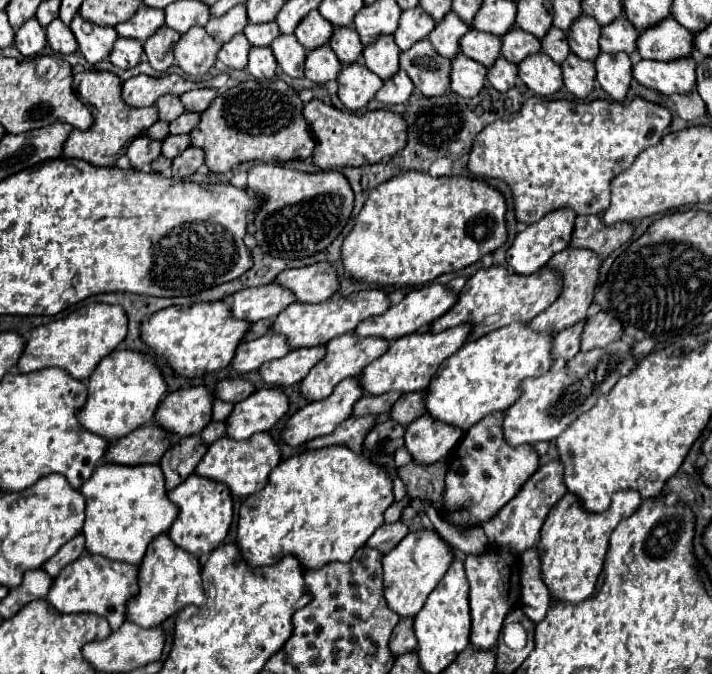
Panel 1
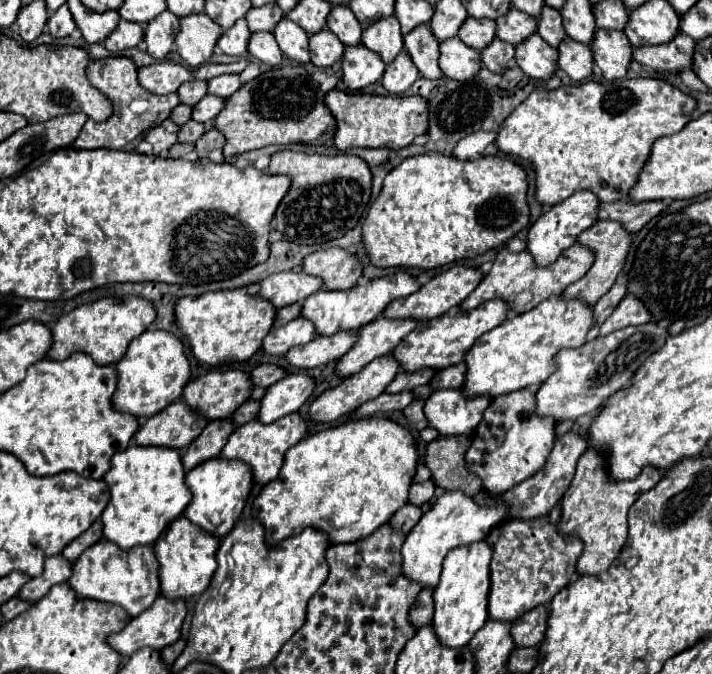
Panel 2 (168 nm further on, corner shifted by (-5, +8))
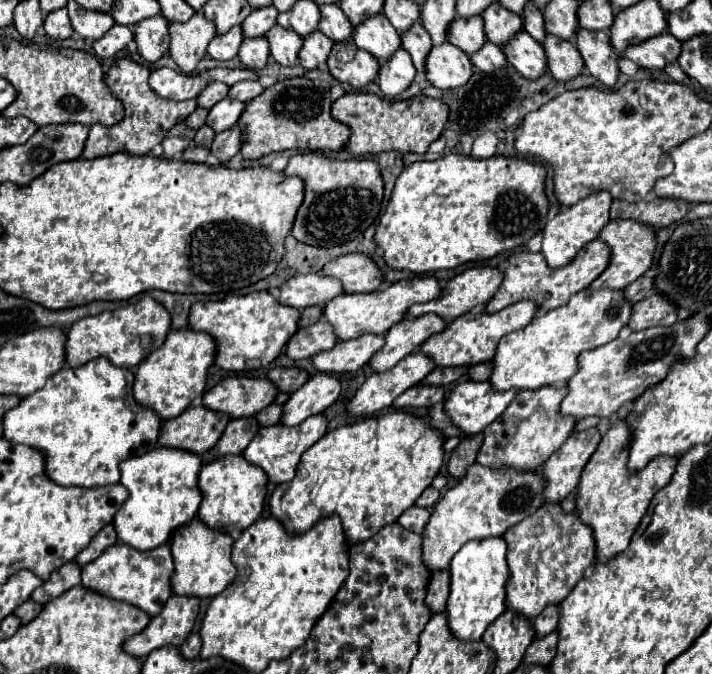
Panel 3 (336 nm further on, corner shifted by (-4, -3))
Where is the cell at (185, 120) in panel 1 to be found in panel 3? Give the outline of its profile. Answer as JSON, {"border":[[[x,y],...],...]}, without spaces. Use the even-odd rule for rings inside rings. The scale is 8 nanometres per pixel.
{"border":[[[226,97],[226,99],[222,99],[220,103],[216,103],[210,109],[208,119],[206,119],[206,125],[210,125],[216,133],[226,131],[226,129],[230,129],[230,127],[234,127],[238,123],[244,107],[246,107],[246,103],[234,101],[234,99]]]}

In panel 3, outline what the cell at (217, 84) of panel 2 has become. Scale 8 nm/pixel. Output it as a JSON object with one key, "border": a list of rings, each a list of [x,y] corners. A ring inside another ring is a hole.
{"border":[[[240,81],[240,83],[236,83],[236,85],[230,87],[228,97],[230,97],[230,99],[238,99],[238,101],[248,103],[250,99],[258,97],[264,89],[266,89],[266,87],[264,87],[262,83],[258,83],[258,81]]]}

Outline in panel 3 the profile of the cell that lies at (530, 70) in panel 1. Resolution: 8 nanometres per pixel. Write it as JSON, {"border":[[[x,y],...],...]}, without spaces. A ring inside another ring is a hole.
{"border":[[[522,31],[522,35],[514,35],[514,39],[510,39],[502,51],[508,63],[526,79],[538,79],[546,71],[544,49],[526,31]]]}

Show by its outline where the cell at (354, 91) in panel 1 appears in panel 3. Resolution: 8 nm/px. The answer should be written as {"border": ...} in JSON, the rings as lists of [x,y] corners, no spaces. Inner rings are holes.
{"border":[[[348,39],[342,43],[334,43],[328,57],[328,69],[338,81],[362,89],[366,83],[376,79],[378,59],[374,59],[368,51],[354,47],[354,41]]]}

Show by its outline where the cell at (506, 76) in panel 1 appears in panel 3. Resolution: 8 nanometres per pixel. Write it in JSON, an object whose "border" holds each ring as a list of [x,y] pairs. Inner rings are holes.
{"border":[[[486,41],[474,55],[470,55],[470,61],[474,63],[476,69],[486,71],[486,73],[492,73],[506,65],[506,57],[504,57],[502,49],[490,41]]]}

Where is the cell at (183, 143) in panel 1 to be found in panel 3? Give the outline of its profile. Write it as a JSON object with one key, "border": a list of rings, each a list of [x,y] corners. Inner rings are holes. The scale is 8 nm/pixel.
{"border":[[[204,125],[204,127],[200,127],[200,129],[198,129],[198,133],[196,133],[196,137],[194,137],[194,143],[196,143],[196,145],[210,147],[210,143],[214,141],[214,135],[216,135],[216,131],[214,131],[212,127]]]}

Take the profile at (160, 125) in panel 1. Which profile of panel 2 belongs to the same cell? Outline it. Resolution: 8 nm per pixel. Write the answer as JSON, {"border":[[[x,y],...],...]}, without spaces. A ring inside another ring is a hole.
{"border":[[[179,104],[179,106],[171,112],[171,116],[169,116],[169,118],[173,120],[173,124],[175,124],[175,126],[183,126],[183,124],[191,118],[191,106]]]}

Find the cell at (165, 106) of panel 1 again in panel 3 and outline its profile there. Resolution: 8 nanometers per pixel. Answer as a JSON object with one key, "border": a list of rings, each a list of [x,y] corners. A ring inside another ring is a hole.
{"border":[[[212,81],[202,93],[200,93],[200,97],[196,99],[198,101],[198,105],[200,107],[206,107],[206,109],[210,109],[212,105],[216,105],[222,97],[226,97],[228,95],[228,89],[230,89],[230,85],[226,85],[226,83],[220,83],[220,81]]]}

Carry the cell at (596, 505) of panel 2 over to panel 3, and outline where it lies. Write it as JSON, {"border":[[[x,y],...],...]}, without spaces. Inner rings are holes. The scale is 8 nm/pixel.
{"border":[[[626,417],[618,419],[602,437],[598,449],[590,457],[588,465],[584,467],[578,485],[576,511],[580,519],[594,529],[596,561],[602,563],[628,547],[630,537],[636,531],[640,519],[646,515],[646,509],[654,493],[670,481],[678,463],[678,457],[656,457],[644,469],[630,471],[626,467],[630,441],[632,441],[632,431],[628,427],[628,419]]]}

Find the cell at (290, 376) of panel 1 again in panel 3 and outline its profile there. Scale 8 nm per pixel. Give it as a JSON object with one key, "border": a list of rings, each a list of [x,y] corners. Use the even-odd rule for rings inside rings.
{"border":[[[362,335],[358,339],[338,341],[332,349],[314,355],[312,363],[324,373],[358,371],[370,363],[380,347],[384,347],[384,335]]]}

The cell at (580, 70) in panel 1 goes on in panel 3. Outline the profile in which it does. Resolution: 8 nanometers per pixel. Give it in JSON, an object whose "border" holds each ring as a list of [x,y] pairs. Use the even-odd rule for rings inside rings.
{"border":[[[546,35],[542,47],[546,53],[548,71],[556,81],[568,81],[582,73],[584,61],[574,43],[558,39],[556,35]]]}

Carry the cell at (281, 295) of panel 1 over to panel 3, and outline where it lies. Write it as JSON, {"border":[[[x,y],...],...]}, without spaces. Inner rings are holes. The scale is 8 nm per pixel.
{"border":[[[322,273],[294,275],[288,283],[280,287],[278,301],[282,305],[290,305],[294,309],[306,309],[312,305],[324,305],[330,299],[342,295],[342,283]]]}

